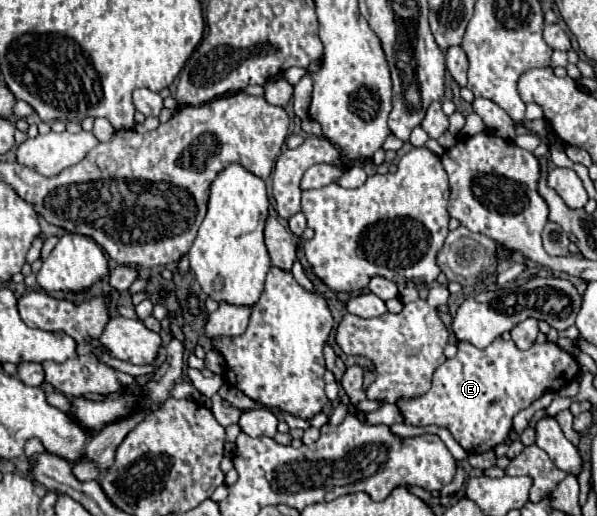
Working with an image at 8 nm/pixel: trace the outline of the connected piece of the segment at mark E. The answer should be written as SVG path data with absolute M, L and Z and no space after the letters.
M501 337L487 349L459 343L457 355L435 369L431 389L415 399L399 399L397 407L405 425L445 427L467 453L483 453L507 441L515 413L527 409L543 393L563 389L579 371L575 357L551 341L535 341L525 351Z

